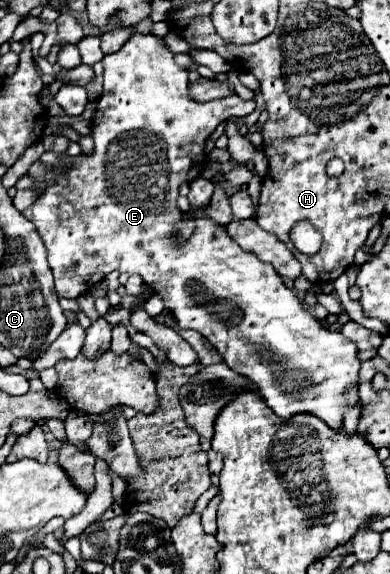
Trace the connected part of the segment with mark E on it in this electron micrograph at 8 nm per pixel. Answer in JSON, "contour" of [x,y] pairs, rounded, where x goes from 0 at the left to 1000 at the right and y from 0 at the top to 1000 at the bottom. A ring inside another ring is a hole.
{"contour":[[[344,57],[308,89],[267,96],[262,113],[267,162],[251,169],[251,186],[236,207],[241,263],[200,274],[159,267],[154,287],[118,287],[118,326],[56,371],[92,392],[92,402],[118,427],[144,510],[190,521],[205,510],[221,510],[215,497],[262,490],[292,469],[328,479],[349,476],[421,524],[426,542],[451,552],[467,573],[513,577],[554,605],[585,639],[631,653],[667,678],[667,688],[713,726],[738,730],[785,716],[856,747],[877,744],[882,713],[918,706],[913,671],[923,629],[913,601],[882,591],[867,577],[841,577],[815,556],[785,545],[754,507],[723,493],[723,483],[703,465],[605,427],[569,392],[544,382],[503,382],[503,399],[482,416],[467,416],[451,402],[451,395],[477,385],[451,357],[456,326],[513,305],[513,287],[523,287],[528,277],[528,242],[585,204],[626,204],[646,197],[651,176],[626,176],[610,166],[533,179],[497,176],[482,155],[482,124],[446,110],[446,92],[421,78],[421,68],[390,57]],[[749,650],[759,650],[759,674],[723,674],[728,657]],[[764,660],[810,671],[805,681],[821,678],[826,685],[774,685],[779,674]],[[892,674],[897,685],[882,692]]]}

